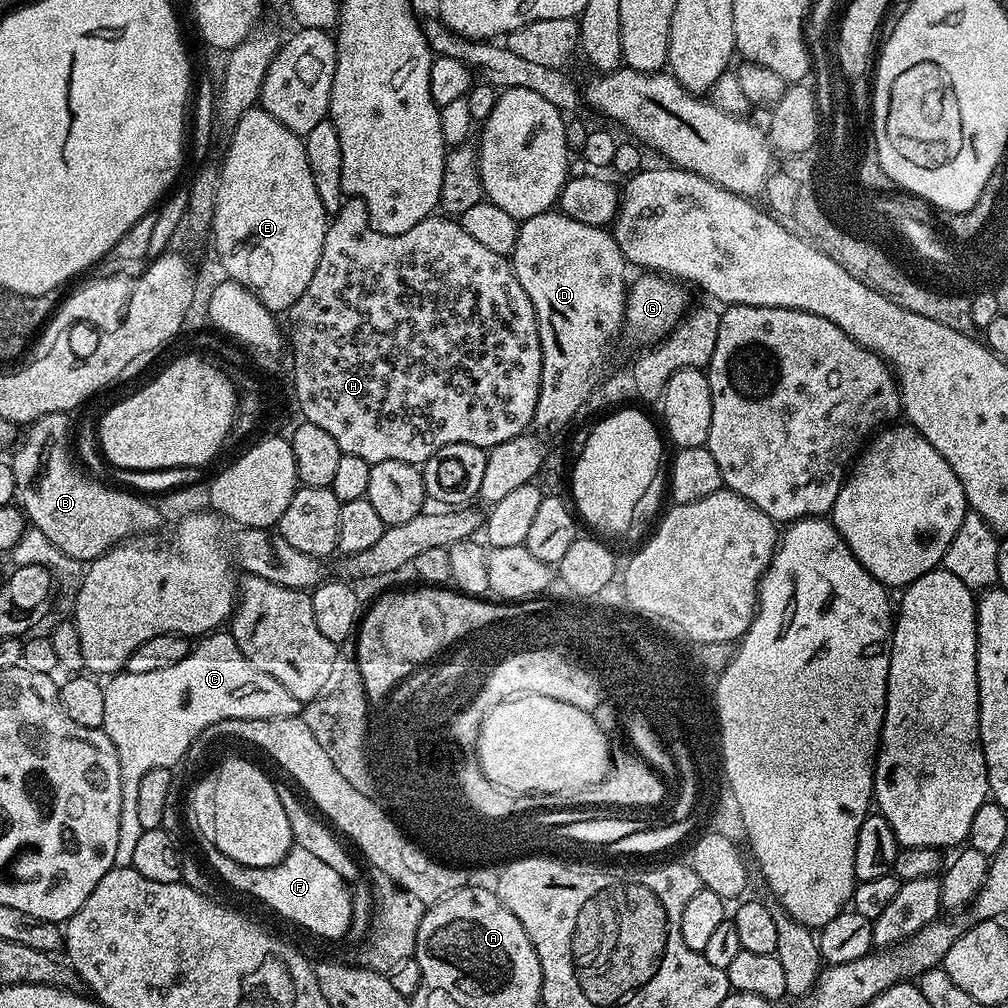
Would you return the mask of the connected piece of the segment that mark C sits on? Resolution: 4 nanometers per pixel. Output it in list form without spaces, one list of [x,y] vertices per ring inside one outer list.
[[[217,630],[201,639],[200,644],[189,651],[186,658],[174,662],[174,666],[166,666],[166,670],[153,670],[150,674],[123,673],[124,680],[116,684],[121,692],[120,700],[124,704],[109,702],[106,706],[106,718],[102,731],[114,742],[114,750],[120,763],[122,778],[122,810],[118,826],[118,850],[116,851],[117,868],[131,868],[134,849],[138,846],[138,838],[142,838],[144,827],[138,818],[138,790],[142,778],[150,774],[150,770],[177,767],[176,763],[187,754],[199,741],[200,734],[207,728],[223,725],[225,720],[269,720],[270,718],[286,718],[299,716],[302,712],[302,701],[294,698],[282,682],[270,678],[270,674],[262,674],[258,666],[246,662],[246,654],[238,650],[238,642],[234,642],[231,631]]]

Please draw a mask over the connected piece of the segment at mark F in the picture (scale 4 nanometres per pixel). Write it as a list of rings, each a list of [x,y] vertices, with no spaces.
[[[295,846],[288,851],[286,858],[274,866],[242,866],[234,862],[222,850],[209,847],[208,864],[236,892],[245,892],[256,900],[261,900],[272,912],[301,924],[308,932],[316,936],[325,936],[328,940],[343,941],[351,926],[353,893],[350,885],[326,866],[317,856]]]

